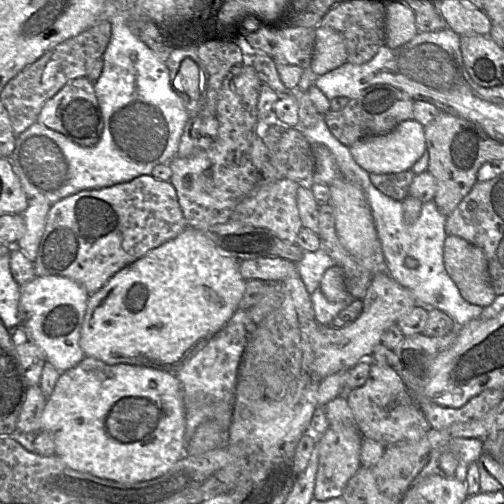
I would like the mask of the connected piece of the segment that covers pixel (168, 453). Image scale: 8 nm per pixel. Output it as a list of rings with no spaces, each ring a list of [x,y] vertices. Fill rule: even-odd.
[[[85,356],[79,364],[60,374],[52,394],[47,397],[41,417],[41,430],[52,435],[55,443],[55,454],[74,470],[121,483],[148,481],[165,474],[185,455],[186,408],[182,386],[176,373],[126,363],[109,365],[95,358]]]

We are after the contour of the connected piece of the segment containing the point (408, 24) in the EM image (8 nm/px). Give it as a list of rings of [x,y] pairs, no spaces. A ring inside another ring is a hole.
[[[393,1],[385,6],[385,45],[397,48],[411,41],[418,31],[415,13],[400,1]]]

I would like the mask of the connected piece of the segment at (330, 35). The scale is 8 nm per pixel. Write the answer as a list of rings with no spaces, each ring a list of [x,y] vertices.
[[[316,26],[314,51],[309,68],[321,76],[346,62],[347,51],[343,37],[331,28]]]

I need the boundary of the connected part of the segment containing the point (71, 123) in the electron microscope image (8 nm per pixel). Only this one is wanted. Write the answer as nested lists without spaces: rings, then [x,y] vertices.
[[[87,77],[77,78],[67,83],[43,105],[37,122],[63,134],[77,145],[94,146],[103,131],[103,119],[94,91],[94,83]]]

